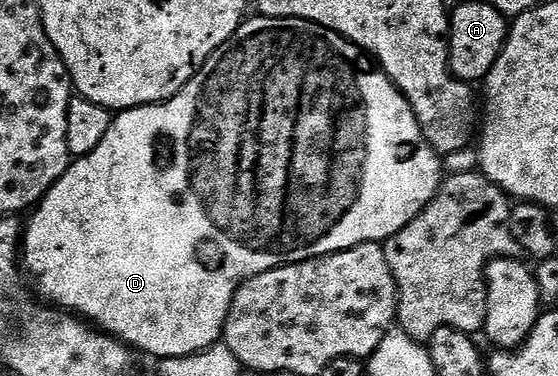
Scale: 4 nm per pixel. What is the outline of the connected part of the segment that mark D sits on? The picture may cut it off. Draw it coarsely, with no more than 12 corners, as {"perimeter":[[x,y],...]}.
{"perimeter":[[247,17],[33,207],[39,299],[154,360],[444,171],[365,50]]}

